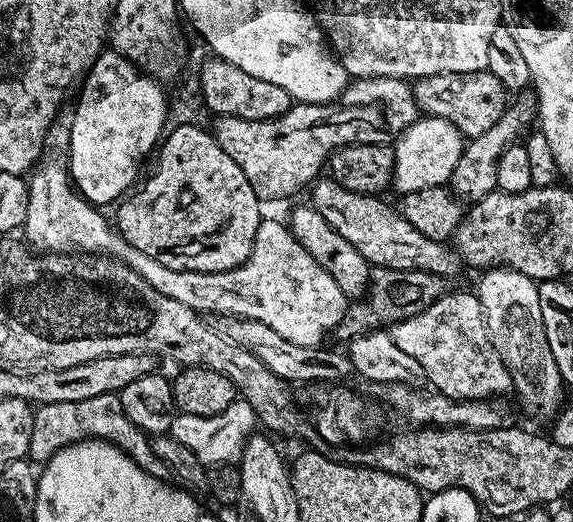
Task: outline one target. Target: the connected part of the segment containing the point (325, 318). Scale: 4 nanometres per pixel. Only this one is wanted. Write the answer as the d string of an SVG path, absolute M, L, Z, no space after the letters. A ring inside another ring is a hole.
M61 111L44 139L44 155L31 169L28 180L28 209L26 222L22 229L23 239L37 253L47 254L103 254L124 261L143 280L150 282L158 294L166 294L166 298L174 298L174 302L182 302L182 306L190 306L195 312L209 314L217 312L221 318L254 319L273 327L278 334L297 346L321 347L330 334L335 333L350 303L349 297L342 294L342 286L314 262L314 258L294 238L291 227L287 223L279 224L276 220L261 219L258 234L254 238L254 246L250 258L242 266L225 272L191 272L190 270L170 270L170 266L162 266L154 258L142 254L134 246L130 246L119 231L103 216L101 209L85 200L76 191L68 175L68 151L70 150L70 130L72 129L72 112Z

